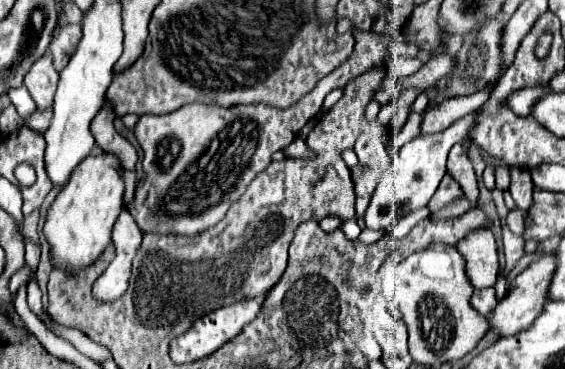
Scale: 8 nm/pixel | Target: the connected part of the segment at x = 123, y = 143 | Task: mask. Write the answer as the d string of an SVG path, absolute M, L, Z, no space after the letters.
M102 106L102 110L92 120L92 136L96 140L96 146L104 152L118 154L124 168L134 172L138 154L136 154L134 146L114 130L112 120L114 120L114 112L110 110L110 106Z

